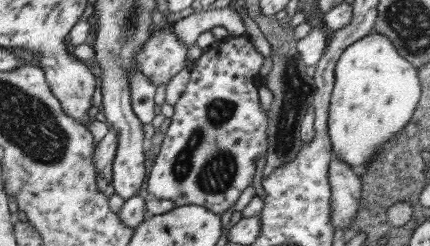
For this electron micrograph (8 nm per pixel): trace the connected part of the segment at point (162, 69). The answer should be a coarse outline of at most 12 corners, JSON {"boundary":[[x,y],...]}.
{"boundary":[[173,24],[158,29],[136,55],[156,86],[186,67],[187,48]]}

